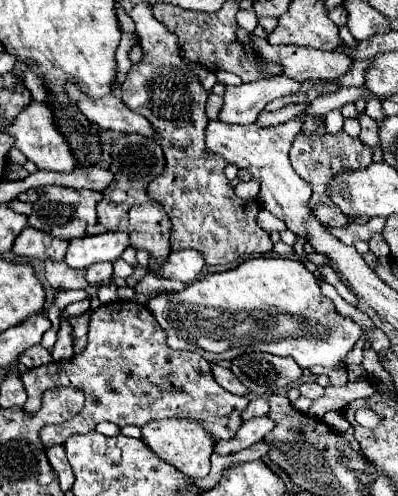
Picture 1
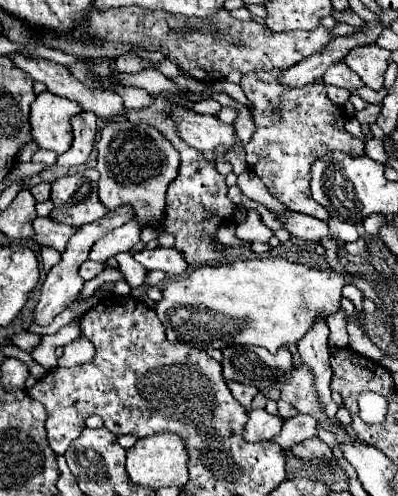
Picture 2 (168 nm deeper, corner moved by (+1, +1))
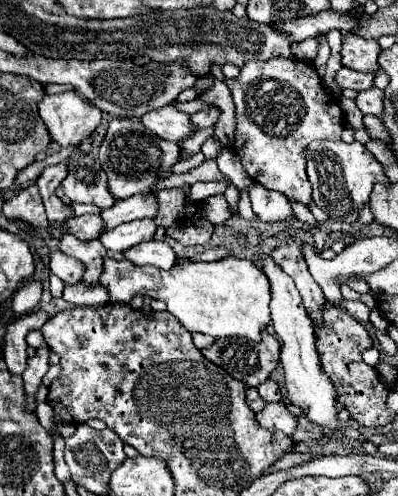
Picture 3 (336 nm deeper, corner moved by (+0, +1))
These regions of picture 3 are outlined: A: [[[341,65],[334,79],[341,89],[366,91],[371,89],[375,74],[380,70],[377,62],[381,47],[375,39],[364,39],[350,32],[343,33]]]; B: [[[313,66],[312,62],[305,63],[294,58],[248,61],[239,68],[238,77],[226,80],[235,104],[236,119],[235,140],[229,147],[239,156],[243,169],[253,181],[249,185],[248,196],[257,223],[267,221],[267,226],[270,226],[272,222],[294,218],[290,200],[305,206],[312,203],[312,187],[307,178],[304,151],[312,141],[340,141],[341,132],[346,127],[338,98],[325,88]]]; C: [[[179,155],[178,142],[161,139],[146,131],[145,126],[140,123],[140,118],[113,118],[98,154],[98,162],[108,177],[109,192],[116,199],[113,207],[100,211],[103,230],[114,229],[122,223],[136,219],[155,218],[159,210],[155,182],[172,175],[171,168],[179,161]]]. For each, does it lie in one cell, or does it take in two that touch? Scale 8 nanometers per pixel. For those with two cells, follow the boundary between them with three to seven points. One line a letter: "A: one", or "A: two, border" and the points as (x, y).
A: two, border (342, 67), (348, 66), (355, 70), (375, 73)
B: two, border (253, 181), (255, 180), (267, 188), (280, 191), (289, 200)
C: two, border (154, 192), (132, 194), (127, 198), (116, 200)

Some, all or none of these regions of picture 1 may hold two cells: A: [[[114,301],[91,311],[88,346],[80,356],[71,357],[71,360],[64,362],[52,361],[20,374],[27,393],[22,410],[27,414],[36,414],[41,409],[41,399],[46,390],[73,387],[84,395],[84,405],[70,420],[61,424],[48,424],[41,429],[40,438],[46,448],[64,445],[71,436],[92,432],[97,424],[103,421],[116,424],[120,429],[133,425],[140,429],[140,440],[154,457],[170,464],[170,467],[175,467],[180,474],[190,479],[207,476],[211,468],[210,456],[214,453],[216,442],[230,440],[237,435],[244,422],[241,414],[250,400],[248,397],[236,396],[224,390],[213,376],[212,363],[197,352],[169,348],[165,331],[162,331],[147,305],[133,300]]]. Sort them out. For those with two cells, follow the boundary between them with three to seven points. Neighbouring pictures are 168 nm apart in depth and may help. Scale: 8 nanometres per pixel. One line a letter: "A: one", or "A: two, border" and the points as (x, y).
A: two, border (140, 429), (154, 419), (166, 417), (186, 418), (197, 421), (215, 442)

